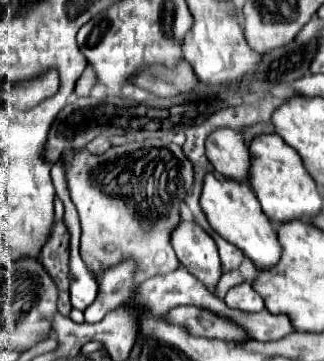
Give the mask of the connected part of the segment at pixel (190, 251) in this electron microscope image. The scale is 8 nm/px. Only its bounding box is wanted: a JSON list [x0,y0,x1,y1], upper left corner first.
[171,221,221,287]

